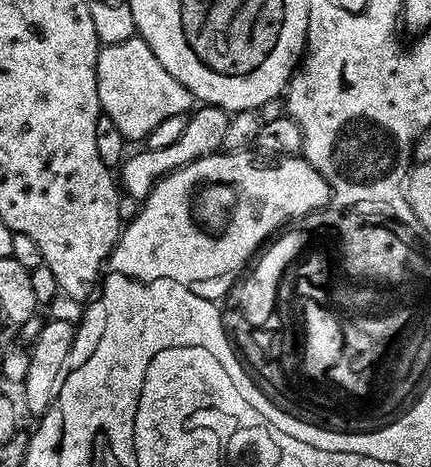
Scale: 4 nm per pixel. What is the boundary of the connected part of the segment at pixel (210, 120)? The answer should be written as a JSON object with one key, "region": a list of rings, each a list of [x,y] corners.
{"region":[[[200,104],[193,115],[188,116],[185,132],[177,143],[169,143],[169,147],[160,149],[140,148],[140,153],[132,152],[121,166],[121,189],[124,194],[138,199],[146,199],[153,191],[153,187],[161,178],[167,176],[175,169],[185,167],[197,159],[210,153],[220,152],[224,142],[225,131],[228,130],[232,114],[226,109],[219,109],[215,105]]]}

